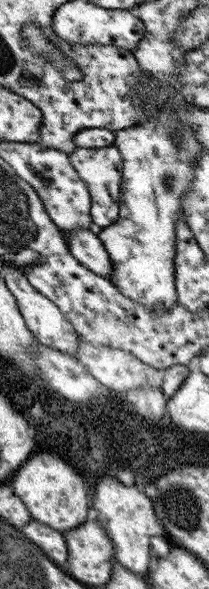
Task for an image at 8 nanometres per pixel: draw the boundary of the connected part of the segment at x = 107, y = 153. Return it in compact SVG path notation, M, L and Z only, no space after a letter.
M112 144L102 148L78 148L68 153L69 163L84 182L90 195L89 215L91 222L101 228L110 226L117 220L119 211L119 184L123 160L119 150Z

